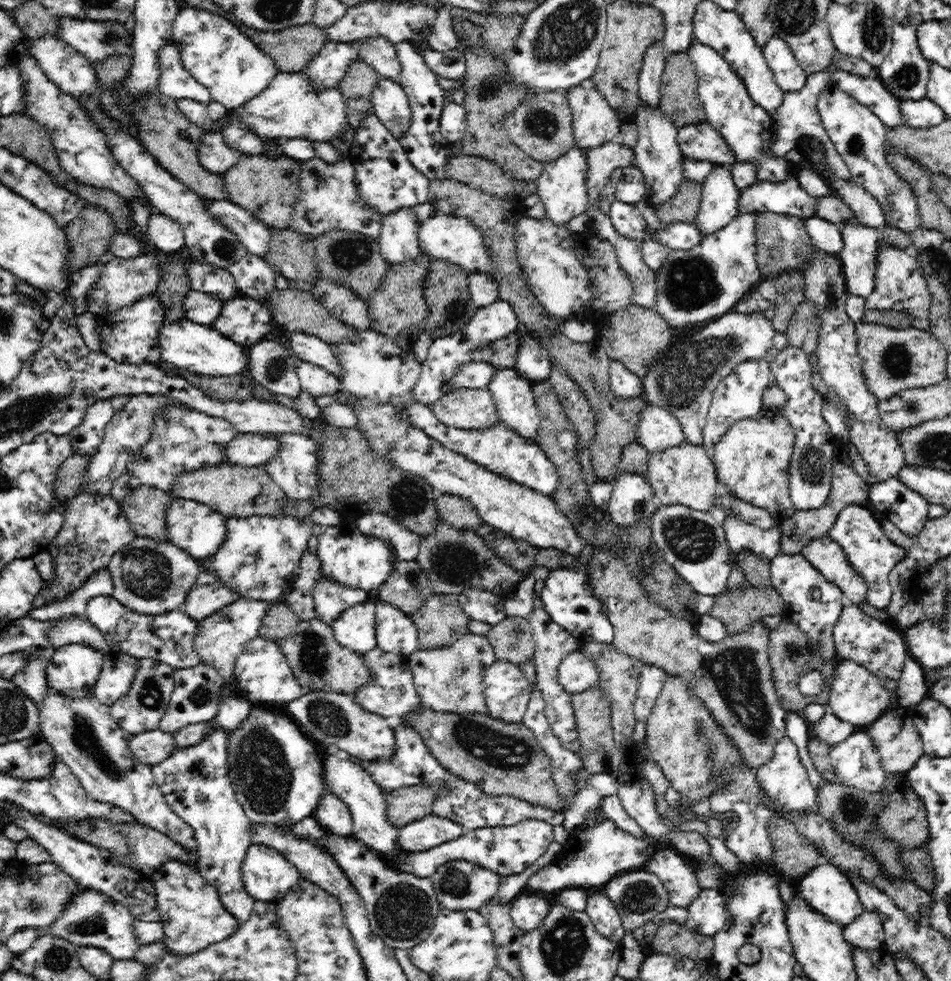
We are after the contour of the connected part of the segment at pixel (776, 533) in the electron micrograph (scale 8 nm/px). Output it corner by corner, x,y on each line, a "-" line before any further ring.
725,514
723,529
729,550
735,554
740,550
749,550
756,556
768,559
780,554
781,531
778,526
765,533
761,528
738,519
734,514

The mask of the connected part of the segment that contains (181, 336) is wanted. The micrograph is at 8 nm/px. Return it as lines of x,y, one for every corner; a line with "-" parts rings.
188,319
165,322
158,336
161,360
198,376
222,377
242,375
249,368
248,356
243,346
230,340
211,326
196,324

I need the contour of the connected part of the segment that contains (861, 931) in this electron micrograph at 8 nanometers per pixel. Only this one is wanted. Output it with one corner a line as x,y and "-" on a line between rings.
868,911
846,925
843,928
843,935
853,948
864,950
878,950
885,942
885,930
880,918
874,912

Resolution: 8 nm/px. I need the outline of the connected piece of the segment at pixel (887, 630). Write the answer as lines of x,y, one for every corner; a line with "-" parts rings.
844,604
833,628
837,655
841,660
854,661
876,675
888,691
895,690
906,659
910,658
902,630
892,621
880,621
867,615
858,605

